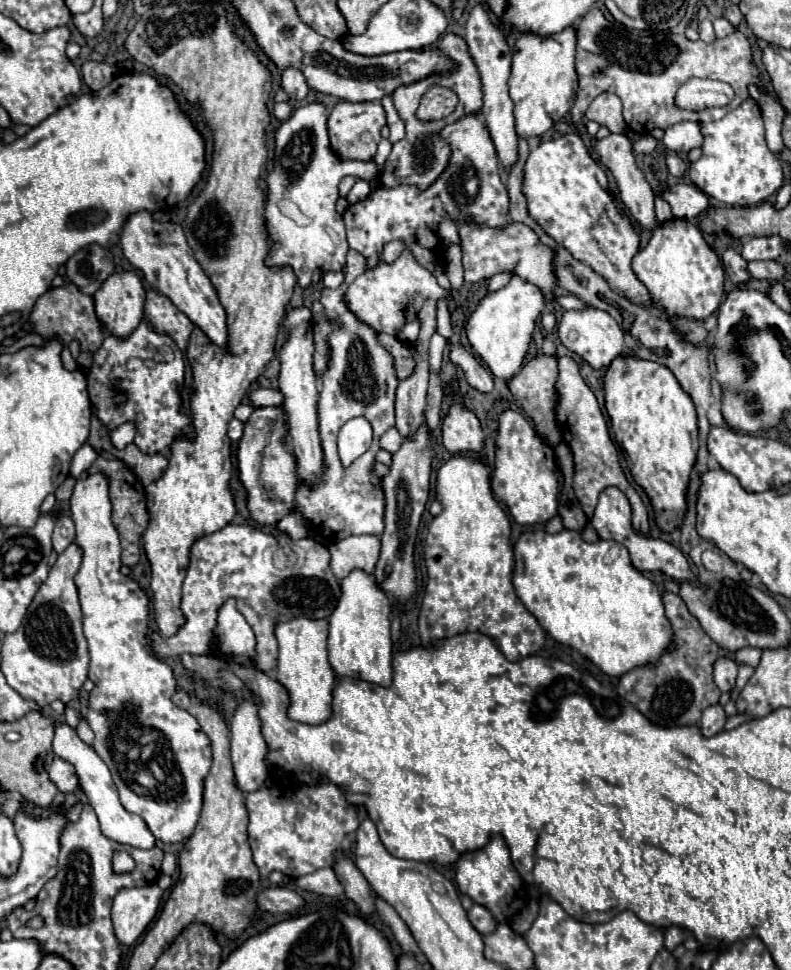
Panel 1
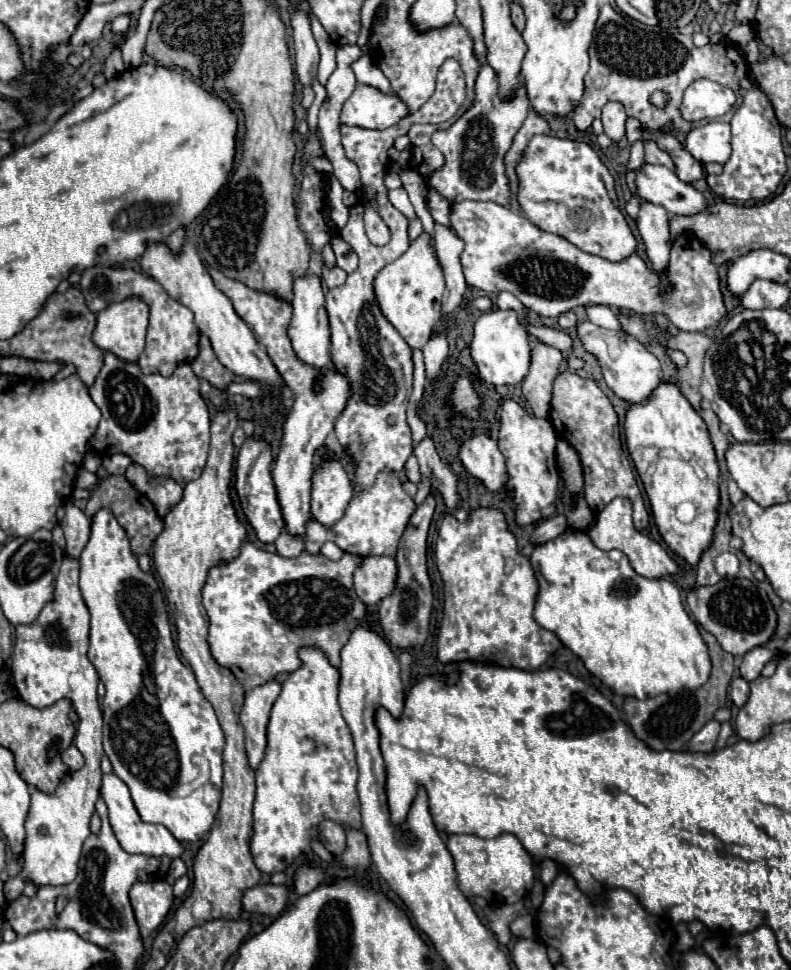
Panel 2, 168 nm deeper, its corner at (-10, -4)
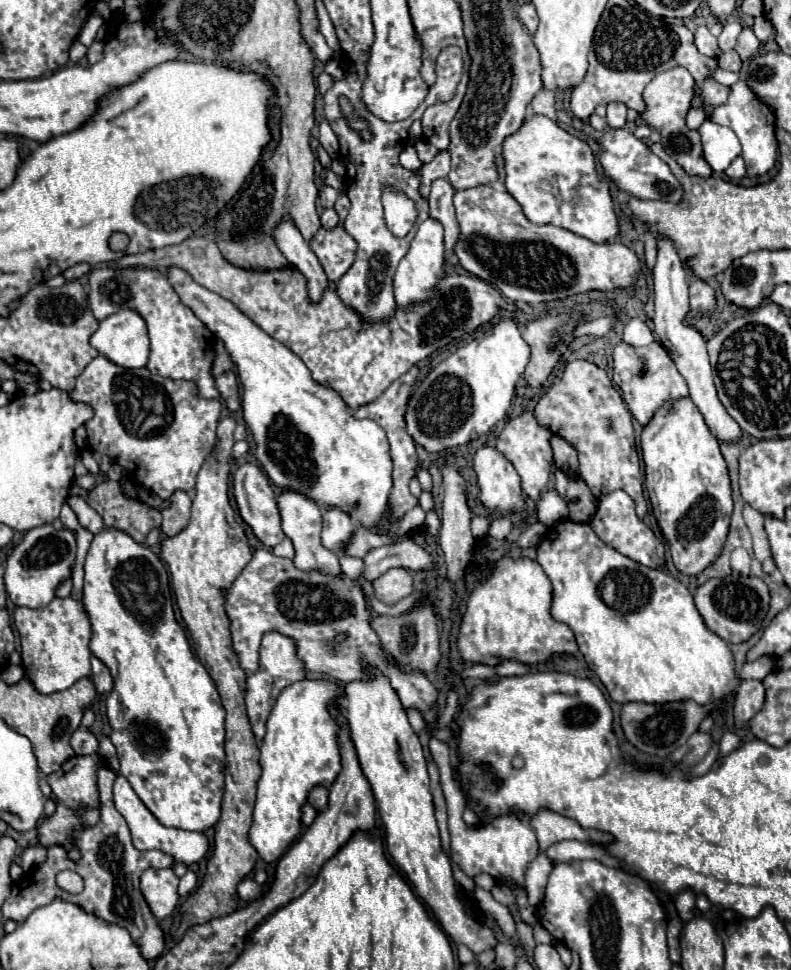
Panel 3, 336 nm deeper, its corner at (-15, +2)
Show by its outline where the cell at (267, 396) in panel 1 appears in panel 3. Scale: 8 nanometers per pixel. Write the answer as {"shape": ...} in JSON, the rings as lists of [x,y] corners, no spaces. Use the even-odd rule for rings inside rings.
{"shape":[[[228,371],[228,373],[222,373],[220,377],[216,377],[216,389],[220,391],[231,412],[236,412],[240,408],[238,377],[234,371]]]}

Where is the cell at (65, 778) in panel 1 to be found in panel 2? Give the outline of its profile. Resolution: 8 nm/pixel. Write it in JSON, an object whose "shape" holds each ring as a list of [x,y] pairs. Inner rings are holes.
{"shape":[[[71,745],[67,751],[63,751],[63,761],[69,765],[69,769],[71,771],[77,771],[77,769],[81,769],[83,767],[83,755],[81,755],[81,751],[75,747],[75,745]]]}

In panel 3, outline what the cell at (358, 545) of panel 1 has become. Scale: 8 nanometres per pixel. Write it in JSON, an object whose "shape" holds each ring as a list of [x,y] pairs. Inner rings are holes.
{"shape":[[[388,569],[382,573],[376,581],[372,581],[374,597],[380,599],[382,603],[396,603],[402,597],[408,597],[412,593],[412,575],[408,569]]]}

